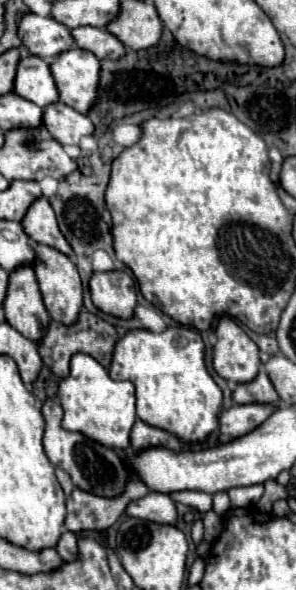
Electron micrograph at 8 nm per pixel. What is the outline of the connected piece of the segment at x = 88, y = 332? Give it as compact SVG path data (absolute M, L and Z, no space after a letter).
M81 308L77 322L71 324L71 326L65 326L65 324L55 322L55 320L49 322L47 334L45 334L45 336L41 338L41 342L39 342L39 354L41 354L41 358L43 358L43 364L47 364L55 376L65 378L65 376L69 374L69 360L71 360L71 356L77 354L77 352L89 354L89 356L93 356L101 366L109 368L109 364L111 364L111 354L113 354L113 346L115 346L117 338L119 338L119 336L117 336L115 328L113 328L109 322L105 322L105 320L101 320L99 316L95 316L95 314L87 312L85 308Z

